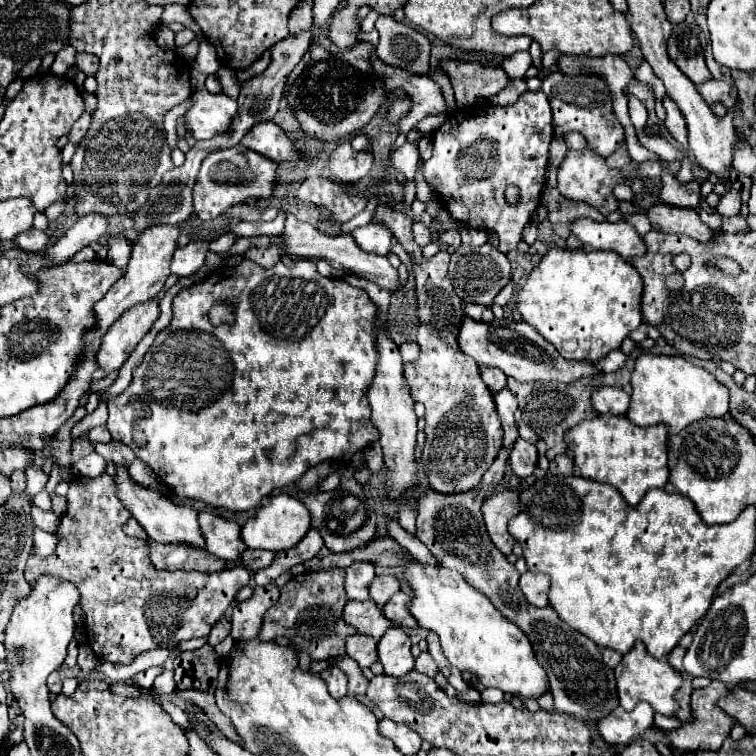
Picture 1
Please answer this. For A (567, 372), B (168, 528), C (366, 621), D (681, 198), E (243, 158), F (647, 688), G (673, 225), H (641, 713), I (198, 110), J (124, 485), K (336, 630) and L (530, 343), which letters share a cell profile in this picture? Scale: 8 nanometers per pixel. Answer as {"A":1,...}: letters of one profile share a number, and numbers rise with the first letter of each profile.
{"A":1,"B":2,"C":3,"D":4,"E":5,"F":6,"G":7,"H":8,"I":9,"J":2,"K":10,"L":1}

